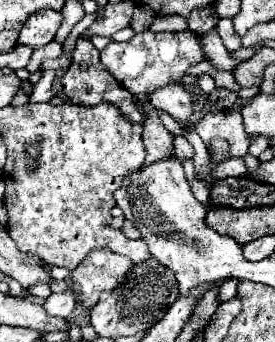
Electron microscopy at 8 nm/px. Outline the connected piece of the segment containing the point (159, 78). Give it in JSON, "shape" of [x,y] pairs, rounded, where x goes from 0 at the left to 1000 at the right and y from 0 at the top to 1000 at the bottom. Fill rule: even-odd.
{"shape":[[[527,88],[513,99],[491,99],[462,123],[396,123],[389,140],[367,146],[367,187],[418,222],[418,234],[476,269],[505,298],[535,298],[542,269],[564,269],[571,257],[600,257],[622,240],[644,240],[687,187],[731,181],[738,158],[716,123],[716,99],[702,94],[549,94]]]}

